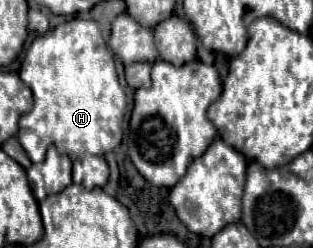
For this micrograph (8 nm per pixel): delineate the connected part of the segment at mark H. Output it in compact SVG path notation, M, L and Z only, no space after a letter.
M81 18L63 22L37 36L21 62L19 76L33 92L33 108L21 116L17 138L31 163L39 162L31 164L27 176L35 198L42 201L51 195L47 194L41 174L41 164L51 144L55 144L53 148L57 148L59 154L67 154L71 160L85 154L103 156L121 144L125 90L117 80L115 58L101 36L99 24Z

